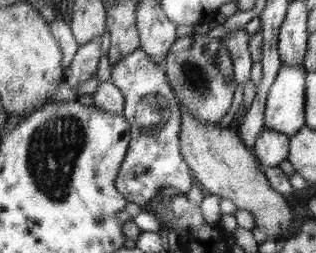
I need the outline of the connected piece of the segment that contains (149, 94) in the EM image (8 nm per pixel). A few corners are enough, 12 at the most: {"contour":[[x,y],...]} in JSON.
{"contour":[[135,50],[111,65],[131,144],[116,187],[145,210],[186,195],[180,100],[163,65]]}

